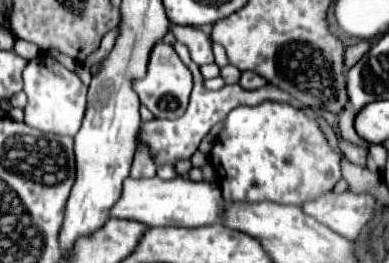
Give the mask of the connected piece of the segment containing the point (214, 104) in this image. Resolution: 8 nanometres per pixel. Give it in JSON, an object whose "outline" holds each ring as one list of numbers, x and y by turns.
{"outline":[[175,42,173,48,175,48,175,52,179,54,179,58,187,64,187,68,193,74,193,92,191,92,189,108,187,108,187,112,181,118,175,118,175,120,159,120,159,118,153,118,153,120,141,124,141,130,139,130,139,136,137,136,137,144,149,148,149,154,155,160,157,166,175,164,179,160,189,160,197,152,197,146,203,140,203,136,207,136,217,122,225,120,225,116,235,106,241,106,241,104,257,106,261,102,265,102,265,100,273,100,273,102,291,104,293,108,307,108,307,104,301,104,297,98,293,98,291,94,283,92,281,88,275,88,273,84,267,84,267,86,263,86,259,90,243,90,239,84,233,84,233,86,223,86,223,90,211,92,211,90,207,90,203,86,203,76,199,72,199,66,193,64,193,60,189,58,189,48,183,42]]}

